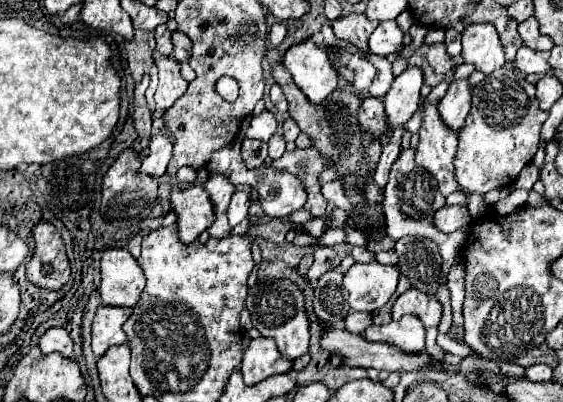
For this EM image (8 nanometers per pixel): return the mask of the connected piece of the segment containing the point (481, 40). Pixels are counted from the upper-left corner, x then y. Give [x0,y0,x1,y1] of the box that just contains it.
[462,24,506,74]

